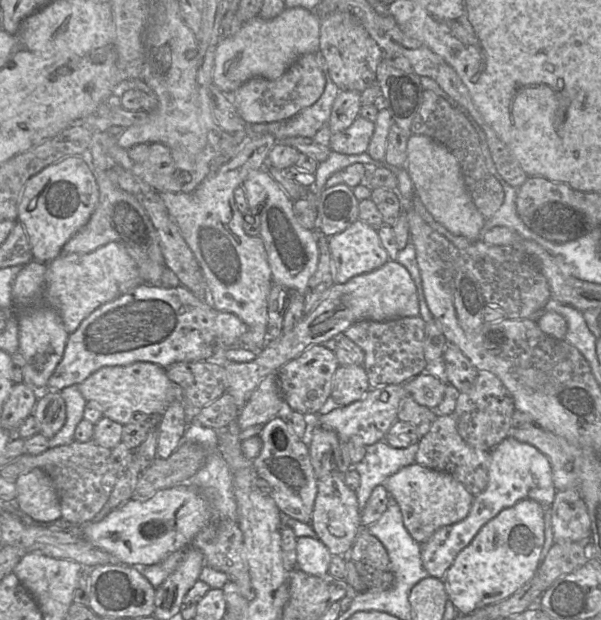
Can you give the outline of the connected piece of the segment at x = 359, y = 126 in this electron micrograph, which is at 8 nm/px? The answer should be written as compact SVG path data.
M358 117L348 128L331 137L332 152L357 155L365 153L373 136L375 123Z

